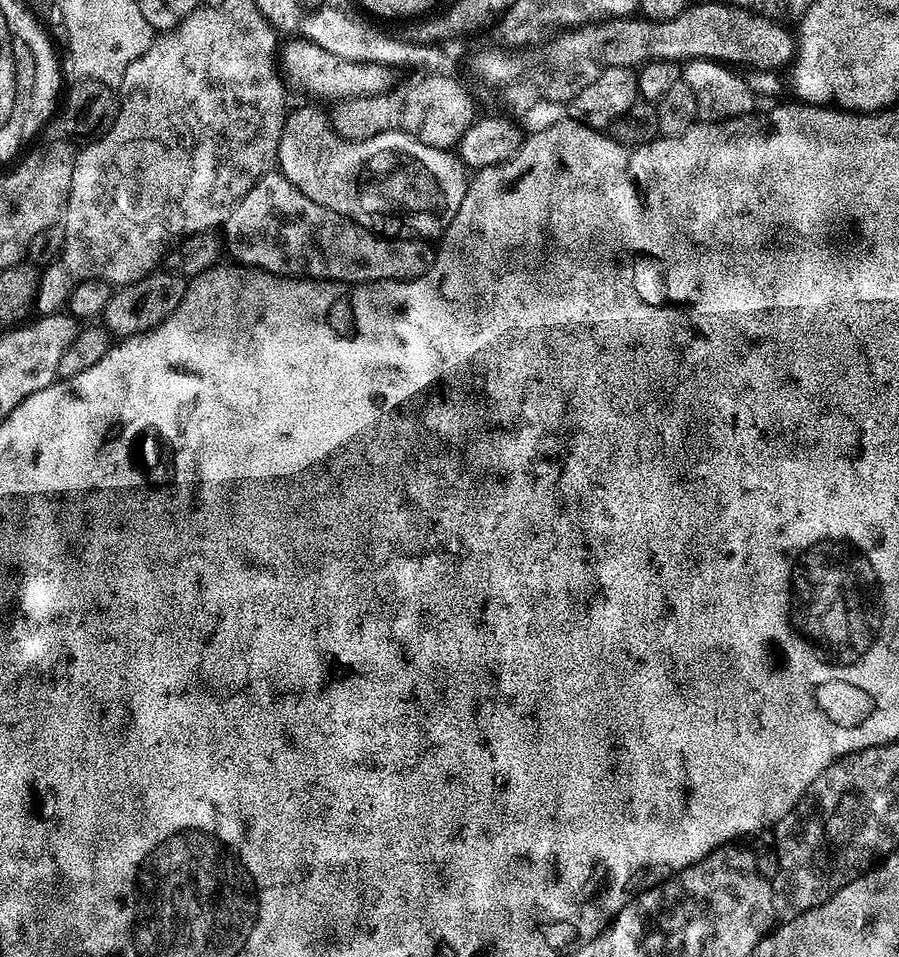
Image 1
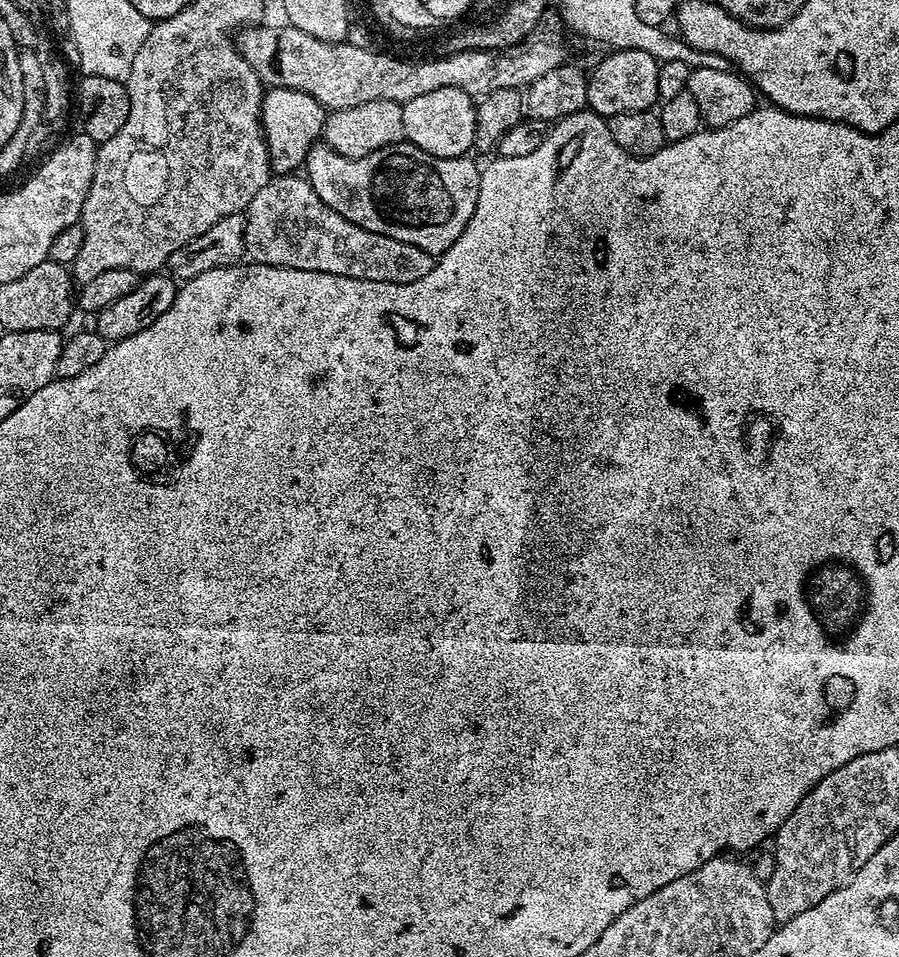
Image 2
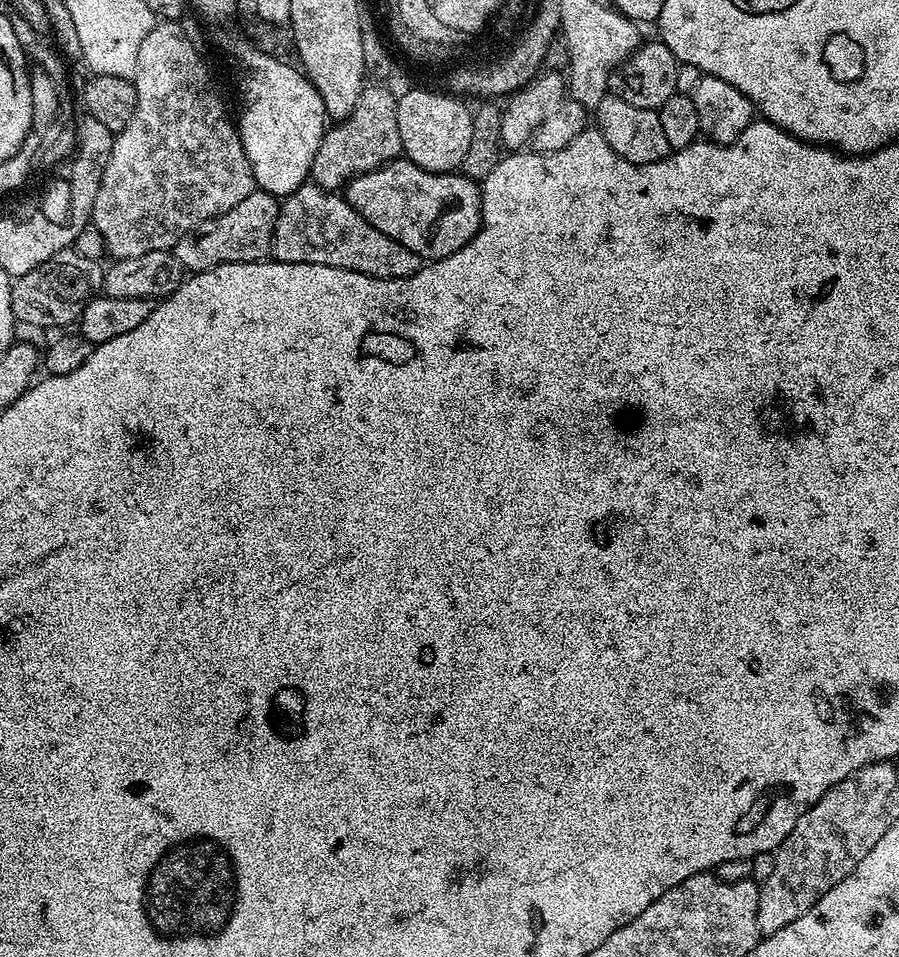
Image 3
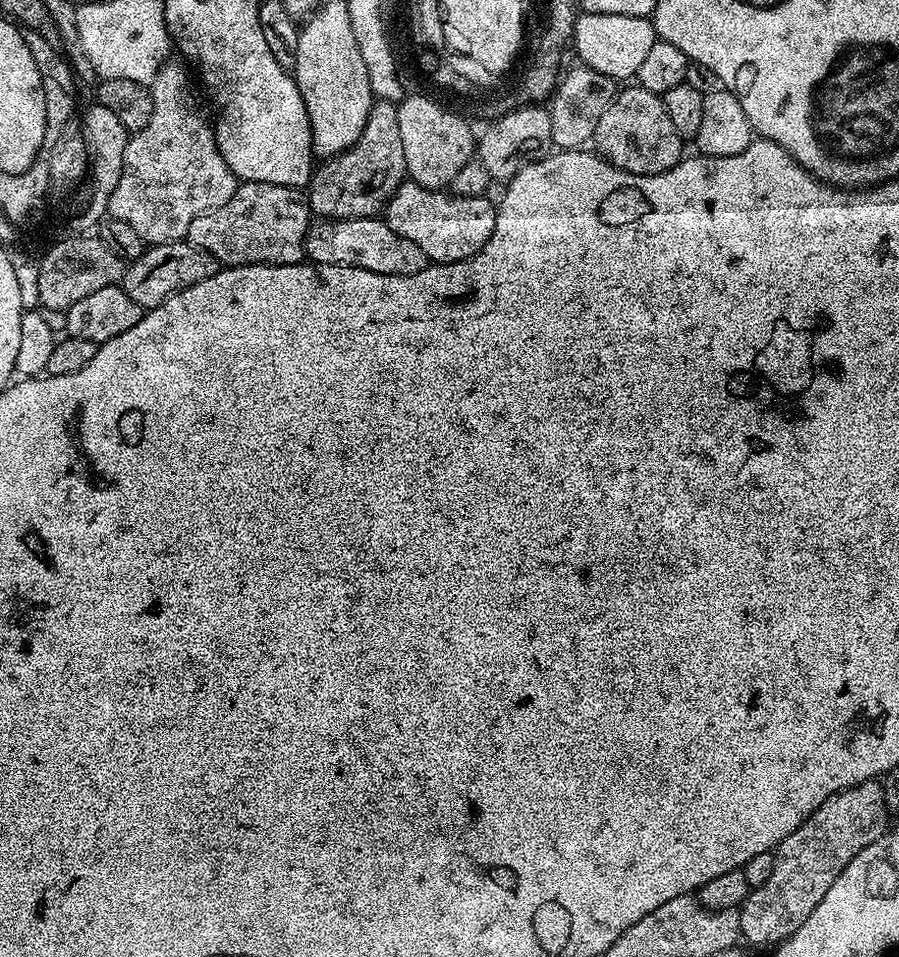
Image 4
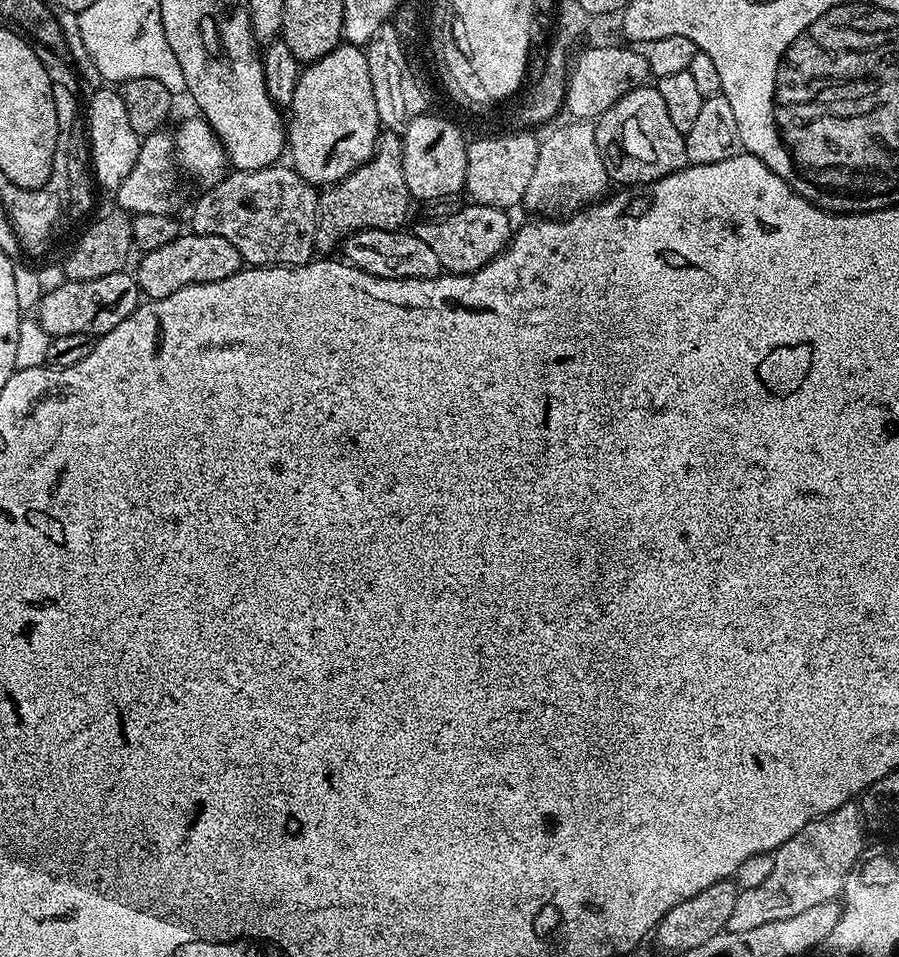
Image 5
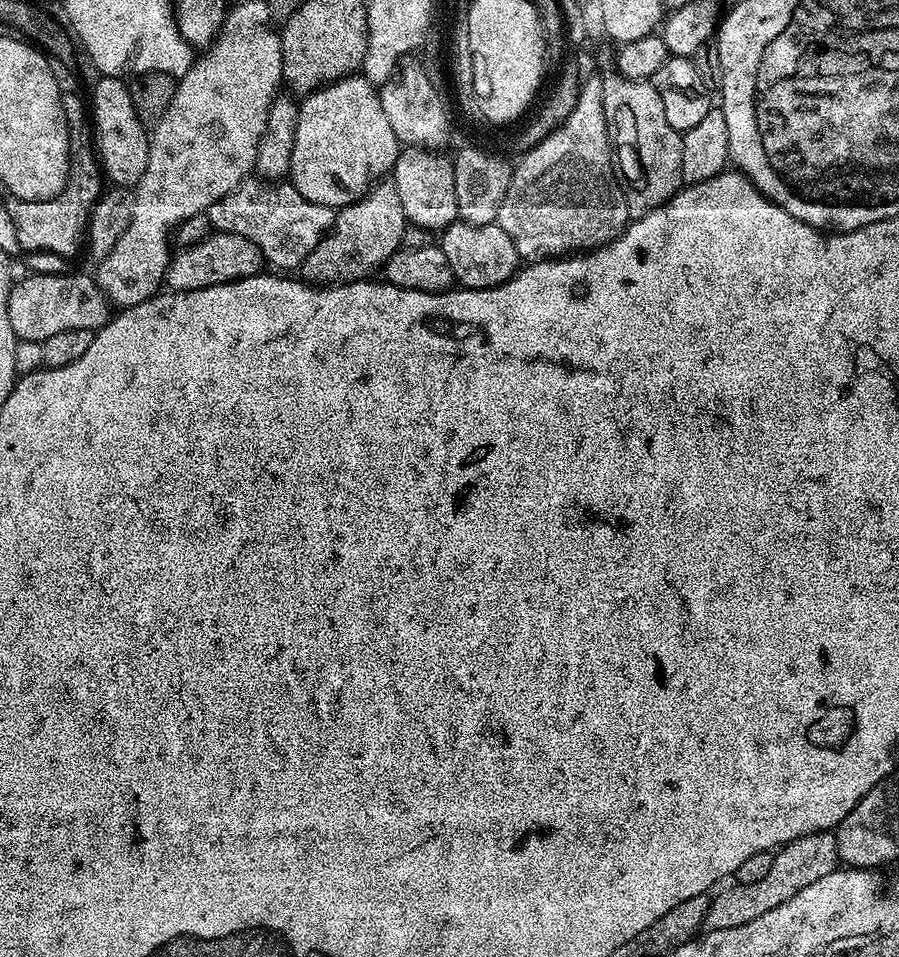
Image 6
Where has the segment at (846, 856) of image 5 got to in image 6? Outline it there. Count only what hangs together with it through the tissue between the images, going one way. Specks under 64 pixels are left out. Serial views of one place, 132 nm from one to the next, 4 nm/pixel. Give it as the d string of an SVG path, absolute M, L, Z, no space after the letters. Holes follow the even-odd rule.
M831 831L815 832L791 840L773 855L770 871L760 881L749 884L733 883L732 888L726 889L725 892L717 891L709 899L704 928L708 932L717 932L730 930L734 926L746 926L746 922L754 922L754 918L774 910L774 906L782 906L782 902L790 902L794 894L818 882L818 878L826 878L828 874L836 871L839 864L838 846Z

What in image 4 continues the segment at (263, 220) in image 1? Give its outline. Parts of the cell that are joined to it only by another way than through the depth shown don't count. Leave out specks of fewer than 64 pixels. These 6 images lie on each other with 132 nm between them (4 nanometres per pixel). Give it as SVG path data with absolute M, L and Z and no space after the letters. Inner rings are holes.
M367 216L349 220L317 219L309 223L308 233L304 238L305 257L316 266L341 266L349 264L362 270L374 270L378 274L391 276L413 276L427 268L430 261L421 248L410 238L394 234L383 219Z

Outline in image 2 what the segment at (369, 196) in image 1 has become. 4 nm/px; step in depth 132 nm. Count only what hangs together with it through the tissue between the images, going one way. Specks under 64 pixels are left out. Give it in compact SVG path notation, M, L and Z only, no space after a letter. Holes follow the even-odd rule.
M320 142L308 151L302 168L314 194L330 210L350 218L354 226L410 242L439 258L458 242L474 218L482 168L472 159L471 155L438 158L407 142L379 148L362 158L346 158Z

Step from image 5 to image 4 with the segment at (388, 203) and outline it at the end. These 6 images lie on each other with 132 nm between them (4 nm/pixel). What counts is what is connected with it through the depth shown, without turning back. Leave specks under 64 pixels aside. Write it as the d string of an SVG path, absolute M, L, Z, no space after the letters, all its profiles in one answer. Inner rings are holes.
M376 100L358 142L342 154L327 157L321 164L324 165L313 171L306 185L308 207L313 217L326 220L379 217L408 175L406 154L402 154L402 134L398 130L397 105L391 100Z

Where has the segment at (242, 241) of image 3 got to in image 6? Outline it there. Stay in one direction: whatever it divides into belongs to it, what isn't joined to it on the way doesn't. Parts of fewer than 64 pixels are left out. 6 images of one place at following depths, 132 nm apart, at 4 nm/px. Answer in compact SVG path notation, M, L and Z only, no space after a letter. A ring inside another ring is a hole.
M249 178L243 180L241 184L226 198L214 202L209 206L206 213L208 221L212 223L213 229L218 232L229 232L238 234L242 238L250 238L254 246L264 255L265 261L269 265L273 264L273 269L288 270L284 268L299 269L300 263L318 246L318 242L323 236L327 236L332 231L332 223L336 221L337 209L330 206L318 206L318 202L310 202L298 194L298 190L290 182L277 182L263 178Z

